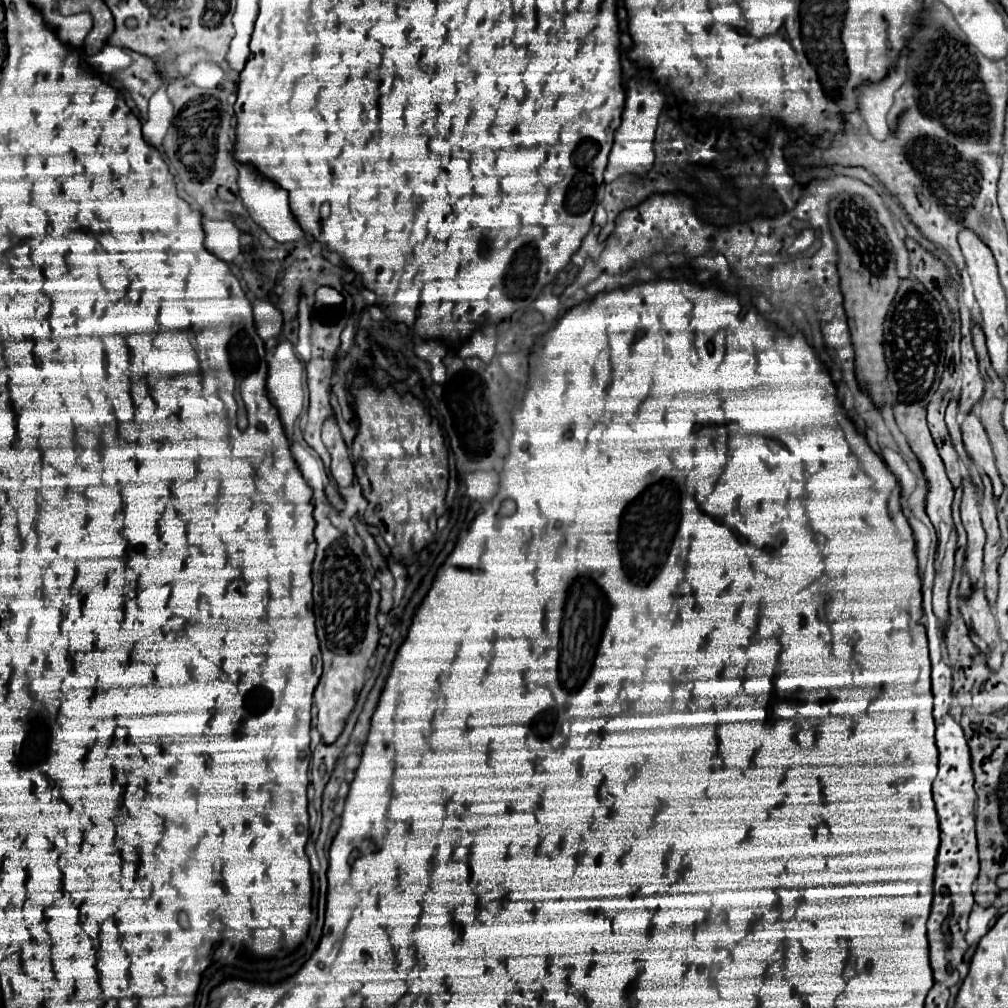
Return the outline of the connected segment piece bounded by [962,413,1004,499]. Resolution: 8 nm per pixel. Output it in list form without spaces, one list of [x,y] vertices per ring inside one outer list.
[[[976,413],[966,415],[966,419],[962,423],[962,437],[964,437],[966,453],[990,477],[992,487],[994,487],[994,499],[998,499],[1002,495],[1004,485],[1002,485],[998,469],[994,465],[994,453],[992,453],[990,441],[988,441],[988,435],[986,435],[986,431],[984,431]]]

